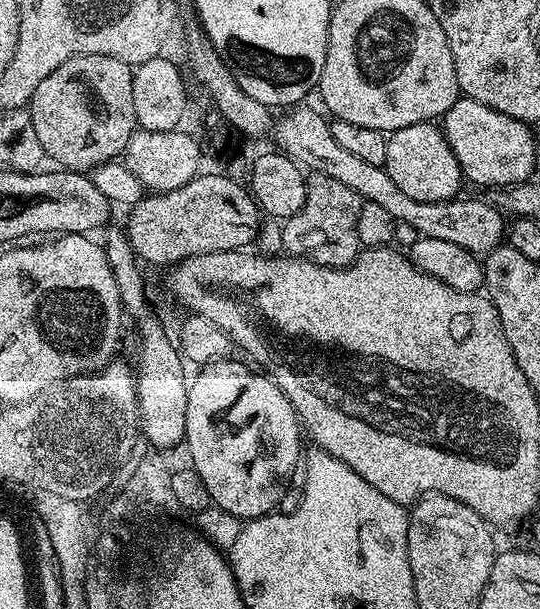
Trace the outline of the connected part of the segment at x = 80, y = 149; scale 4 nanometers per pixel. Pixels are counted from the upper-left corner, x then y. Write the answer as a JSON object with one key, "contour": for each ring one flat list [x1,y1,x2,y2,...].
{"contour":[[75,56,59,64,59,68,55,68,55,72,51,72,51,76,47,76,47,80,39,84,39,88,35,88,35,96,27,109,40,143,48,157,53,162,57,161,58,167,92,172,97,166,120,159,124,155,133,131,138,129,135,95,131,93,133,72,134,67,111,56]]}

